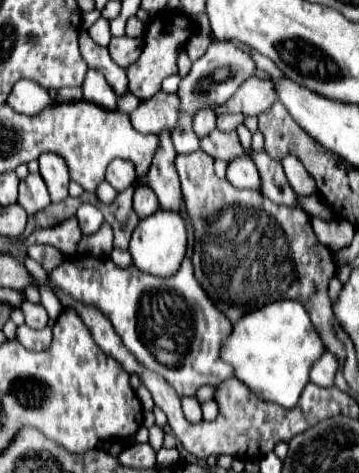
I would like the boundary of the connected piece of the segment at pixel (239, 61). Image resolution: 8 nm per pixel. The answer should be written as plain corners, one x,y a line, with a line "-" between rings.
213,41
209,45
207,53
193,63
189,75
185,79
181,79
181,83
179,83
177,95
181,99
181,117
179,117
177,127
171,133
171,139
173,139
173,145
175,145
177,153
191,153
191,151
199,149
199,147
193,147
193,129
185,127
185,123
191,123
191,113
197,113
199,109
205,109
209,103
217,103
217,101
225,103
235,93
235,89
239,89
239,85
247,77
255,75
255,71
257,71
257,65
255,65
253,57
247,51
235,47
233,43

